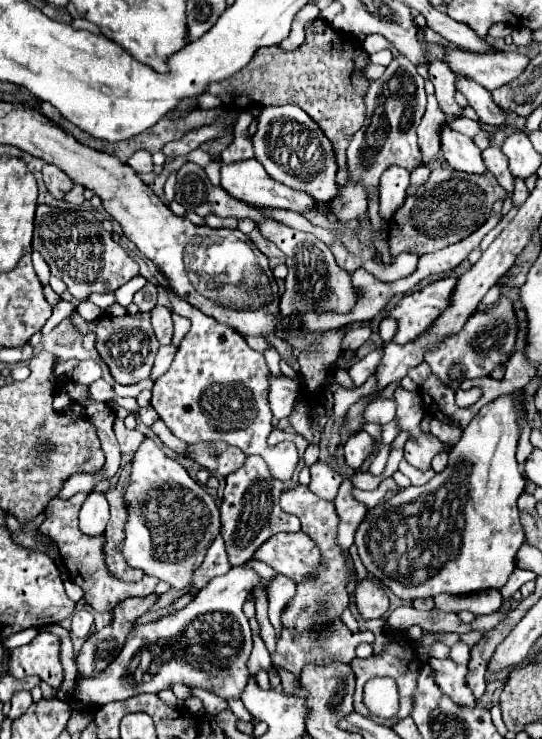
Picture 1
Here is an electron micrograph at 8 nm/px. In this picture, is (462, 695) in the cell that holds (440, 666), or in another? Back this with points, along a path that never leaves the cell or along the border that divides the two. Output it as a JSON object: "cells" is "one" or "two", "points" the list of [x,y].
{"cells":"one","points":[[456,686]]}

